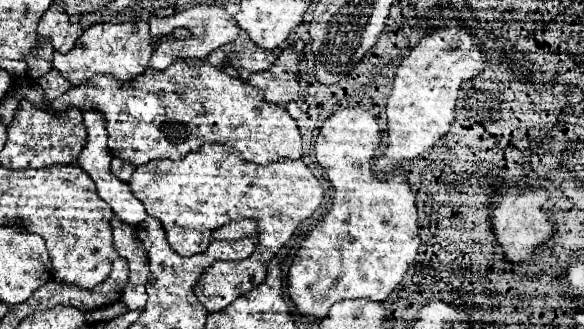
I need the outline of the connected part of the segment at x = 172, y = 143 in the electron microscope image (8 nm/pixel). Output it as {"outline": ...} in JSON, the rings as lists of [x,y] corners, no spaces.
{"outline":[[[176,60],[164,72],[146,70],[132,80],[132,86],[122,86],[114,76],[100,74],[70,88],[50,104],[52,112],[62,112],[68,106],[102,112],[108,118],[106,128],[112,154],[134,166],[156,158],[180,160],[204,144],[228,146],[228,152],[236,152],[252,164],[302,158],[296,120],[284,108],[266,102],[260,88],[228,76],[208,62],[196,66]]]}

